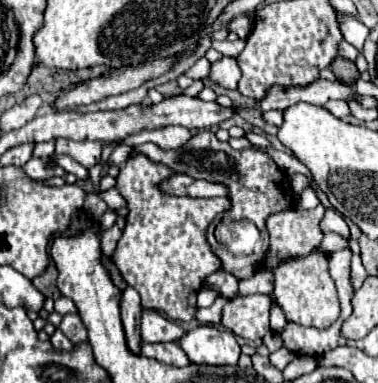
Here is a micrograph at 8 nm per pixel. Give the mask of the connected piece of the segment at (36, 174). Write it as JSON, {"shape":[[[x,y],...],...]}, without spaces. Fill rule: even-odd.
{"shape":[[[32,157],[26,165],[24,165],[24,171],[26,171],[26,175],[28,177],[32,177],[32,179],[36,179],[36,181],[44,181],[44,179],[52,179],[52,177],[64,177],[64,169],[62,167],[58,167],[58,165],[54,165],[54,167],[48,167],[48,163],[44,161],[44,159],[36,159],[36,157]]]}

